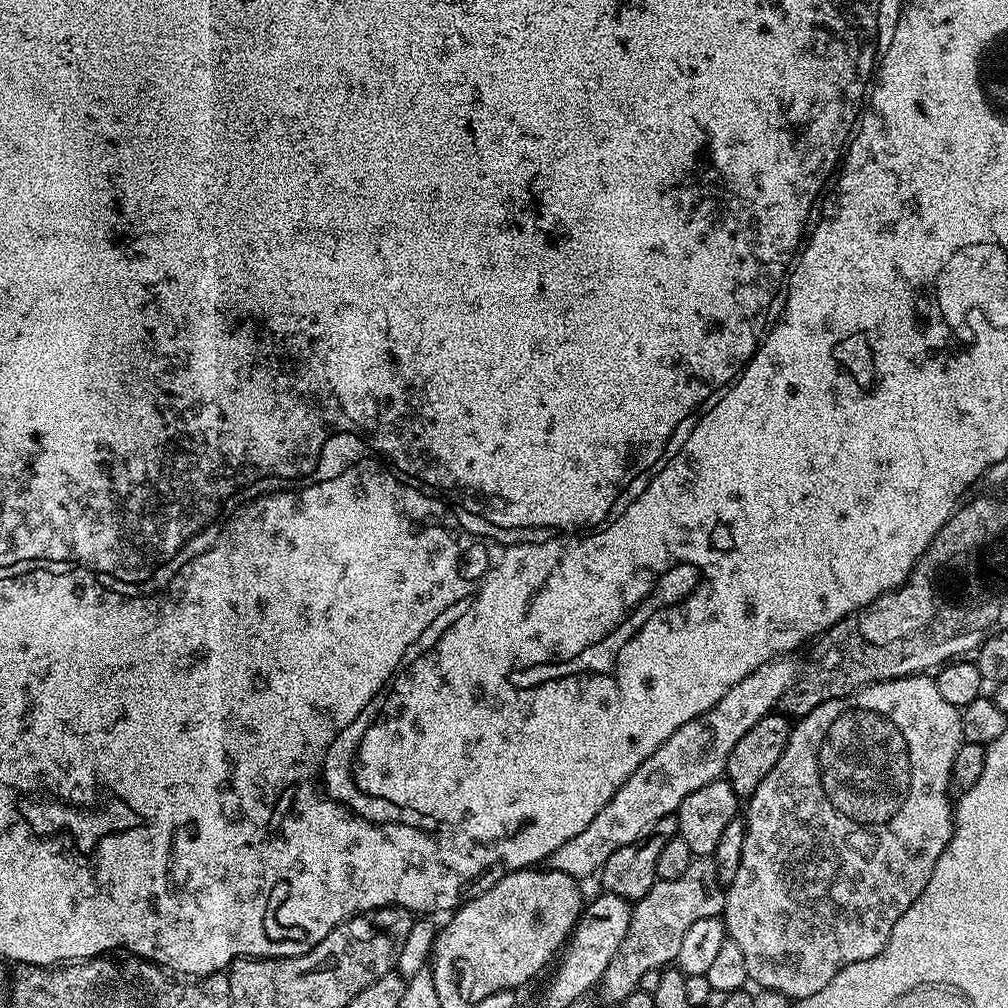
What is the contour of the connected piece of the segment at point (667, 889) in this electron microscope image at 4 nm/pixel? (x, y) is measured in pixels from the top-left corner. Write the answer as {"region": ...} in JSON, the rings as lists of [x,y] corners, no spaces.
{"region":[[[711,858],[693,859],[690,870],[682,878],[657,880],[656,885],[641,900],[632,904],[630,926],[618,954],[610,958],[604,976],[600,979],[598,993],[606,1003],[619,1006],[631,992],[637,991],[642,974],[671,965],[682,947],[686,930],[702,918],[720,916],[724,911],[726,888],[721,884]]]}

